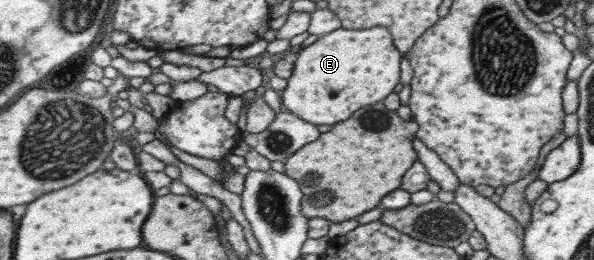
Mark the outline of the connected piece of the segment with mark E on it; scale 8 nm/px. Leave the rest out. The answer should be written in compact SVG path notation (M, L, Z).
M339 27L300 48L286 86L279 93L280 105L283 110L316 126L343 121L359 107L379 103L393 91L399 83L399 57L385 27L363 31Z

